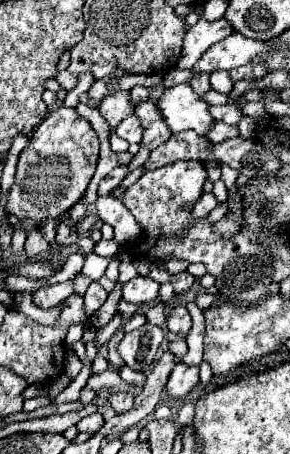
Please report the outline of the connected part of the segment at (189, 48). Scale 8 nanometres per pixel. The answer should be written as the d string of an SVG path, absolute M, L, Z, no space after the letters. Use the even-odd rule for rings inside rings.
M200 19L194 27L186 31L184 37L184 47L182 47L182 57L178 61L178 69L192 69L194 63L218 41L226 39L230 33L234 33L232 25L226 19L218 21L204 21Z

